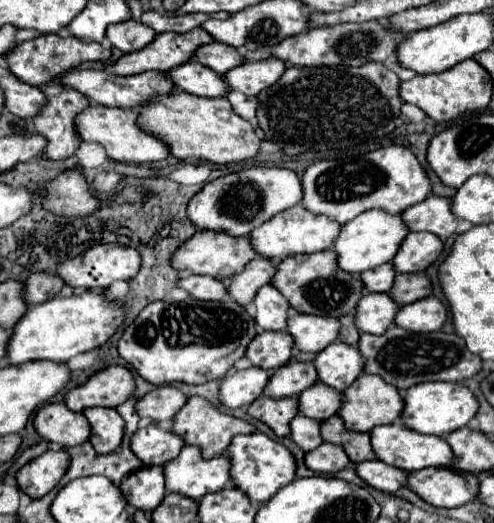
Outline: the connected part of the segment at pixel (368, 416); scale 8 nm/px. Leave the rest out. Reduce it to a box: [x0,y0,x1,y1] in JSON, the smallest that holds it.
[337,374,403,432]

